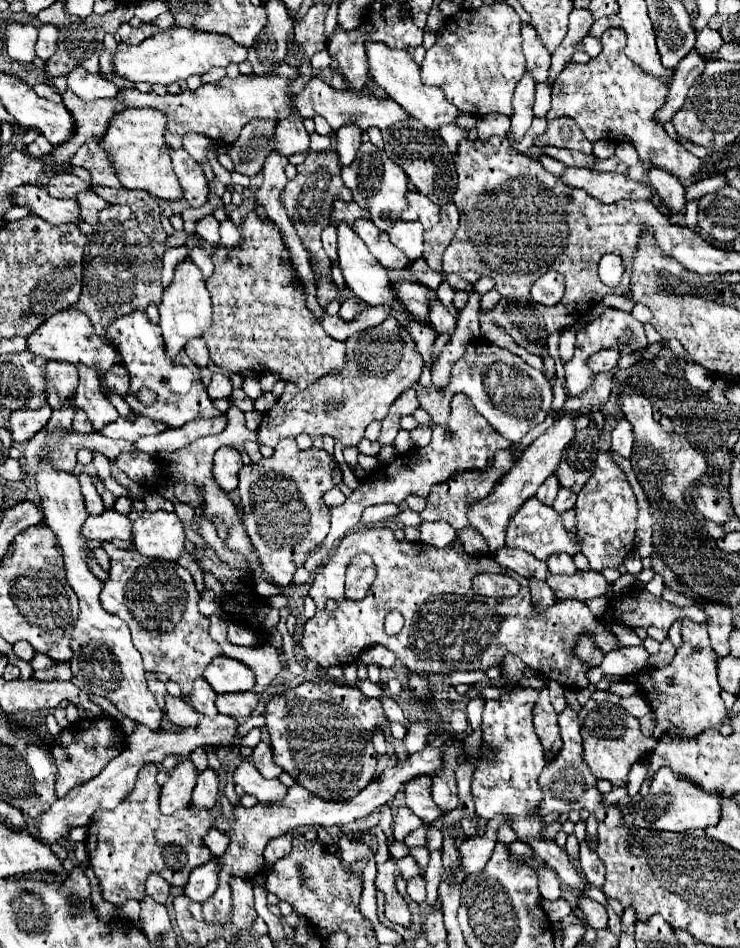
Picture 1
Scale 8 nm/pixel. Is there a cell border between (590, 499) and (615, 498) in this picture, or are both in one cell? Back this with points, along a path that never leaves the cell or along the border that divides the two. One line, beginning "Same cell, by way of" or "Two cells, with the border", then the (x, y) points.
Same cell, by way of (592, 496)

